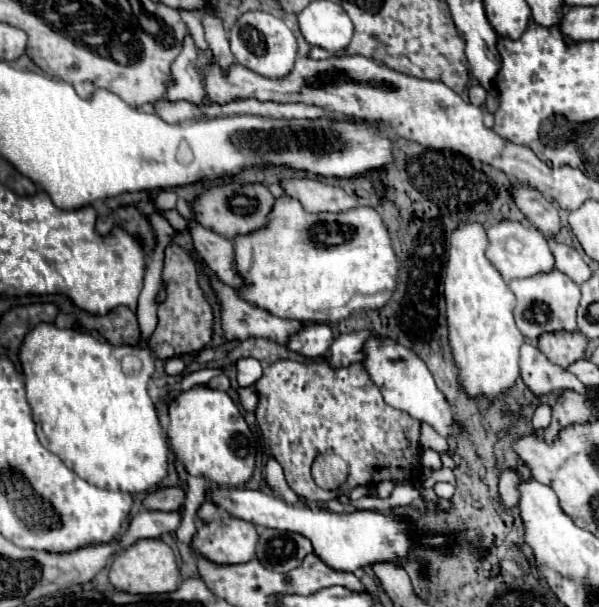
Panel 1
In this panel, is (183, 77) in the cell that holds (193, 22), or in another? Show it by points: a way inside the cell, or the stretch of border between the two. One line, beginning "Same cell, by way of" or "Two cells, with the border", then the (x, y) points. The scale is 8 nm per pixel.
Two cells, with the border (188, 33), (192, 35), (192, 38), (194, 39), (194, 42), (196, 43), (196, 46), (201, 52), (201, 54)

